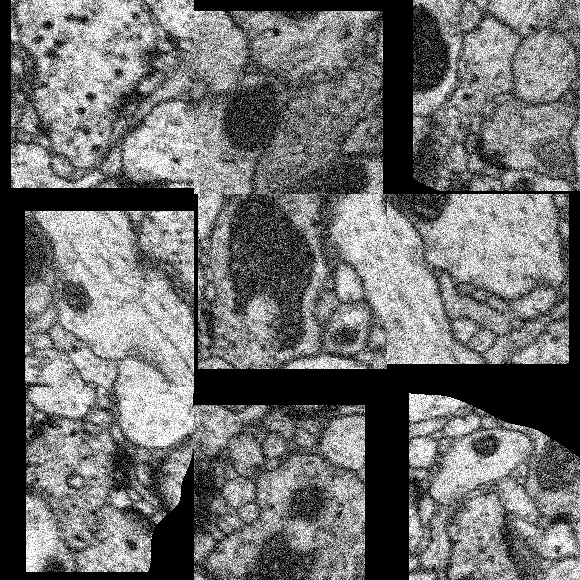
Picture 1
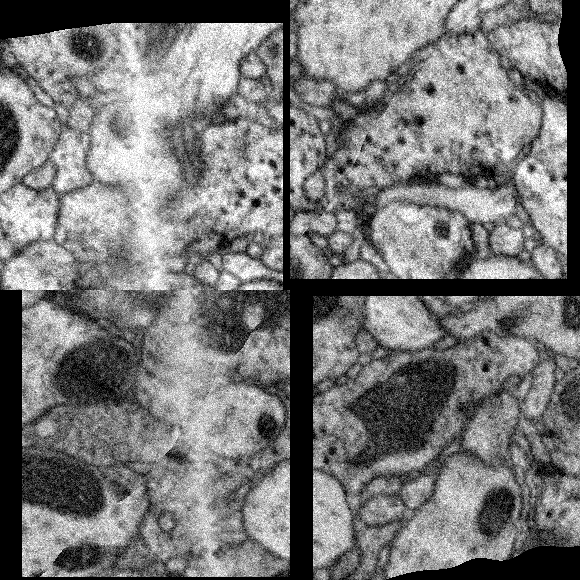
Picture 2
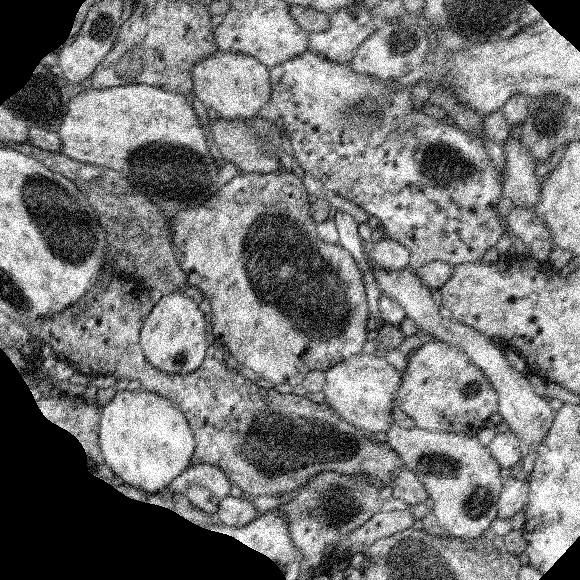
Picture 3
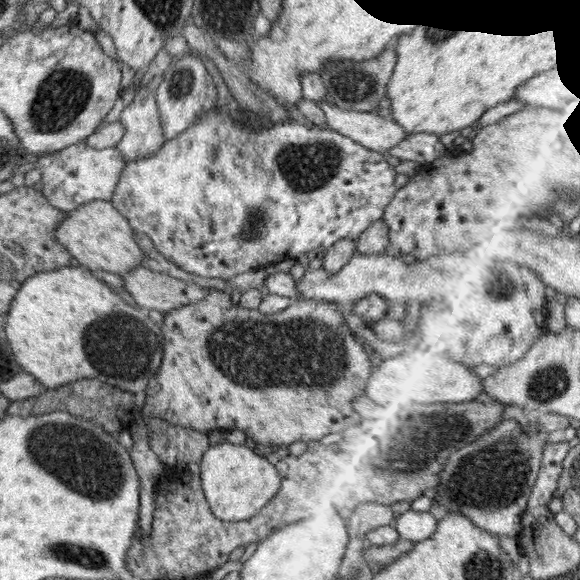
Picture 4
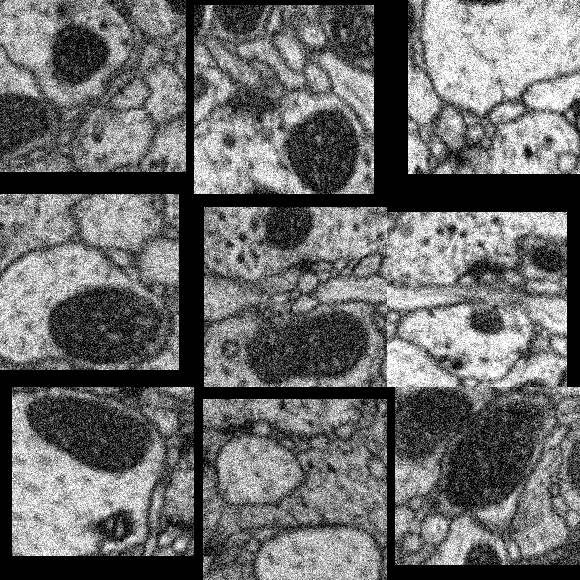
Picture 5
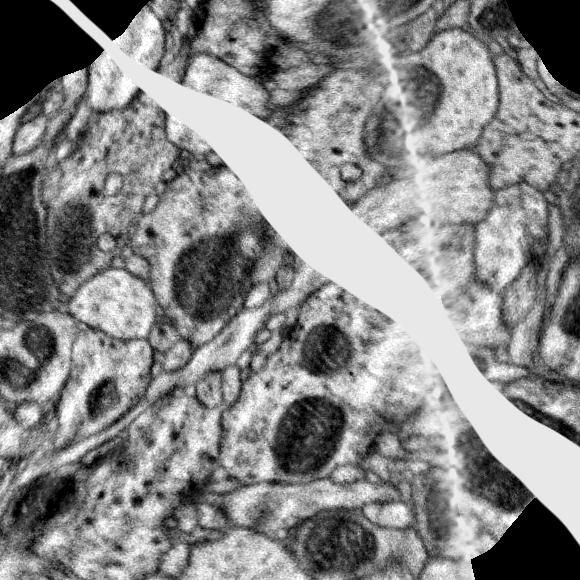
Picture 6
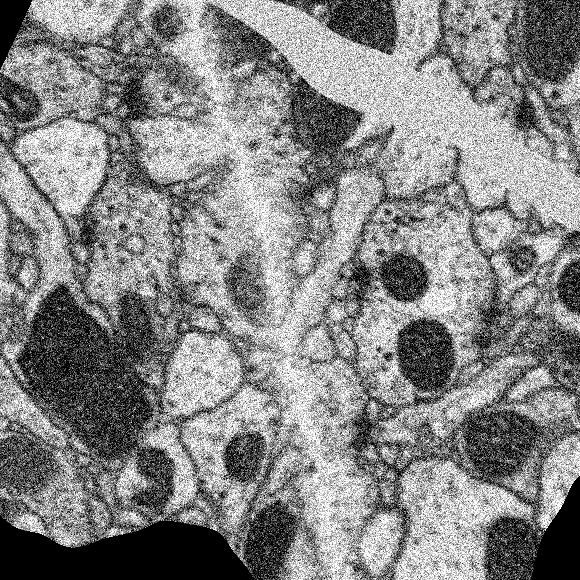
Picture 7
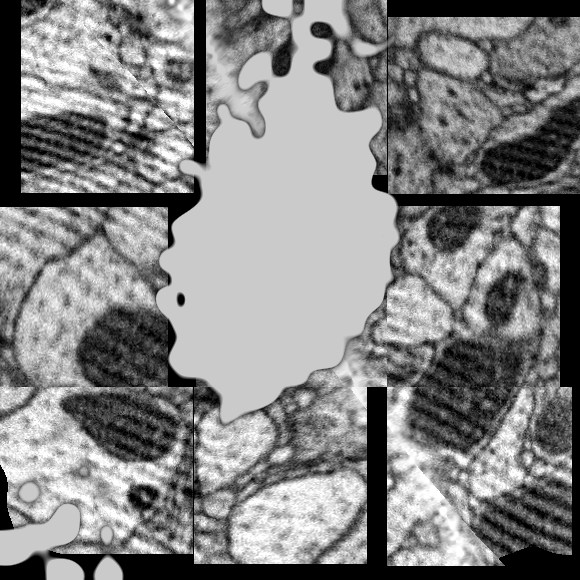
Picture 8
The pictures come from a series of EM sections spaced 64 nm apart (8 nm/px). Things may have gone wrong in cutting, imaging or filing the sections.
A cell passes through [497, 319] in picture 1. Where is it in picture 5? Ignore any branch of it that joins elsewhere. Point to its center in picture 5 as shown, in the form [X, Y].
[357, 28]

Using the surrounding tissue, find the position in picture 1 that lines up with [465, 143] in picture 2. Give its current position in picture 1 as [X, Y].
[117, 54]

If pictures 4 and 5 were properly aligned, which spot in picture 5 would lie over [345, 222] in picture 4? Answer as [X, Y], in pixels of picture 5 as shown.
[372, 243]

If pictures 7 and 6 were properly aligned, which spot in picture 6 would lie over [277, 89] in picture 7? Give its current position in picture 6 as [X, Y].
[361, 93]

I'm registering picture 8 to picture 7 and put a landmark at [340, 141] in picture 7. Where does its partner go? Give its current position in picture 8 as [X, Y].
[153, 322]

